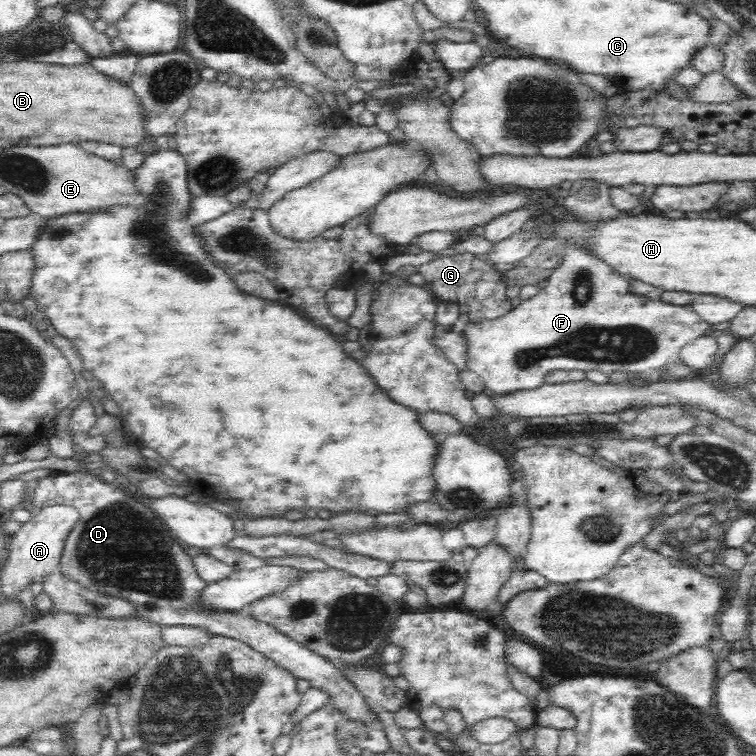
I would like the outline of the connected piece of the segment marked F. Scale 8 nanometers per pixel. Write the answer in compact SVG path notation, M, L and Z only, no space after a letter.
M566 247L561 265L536 296L515 302L512 310L496 320L469 320L464 325L460 333L466 343L466 366L462 370L468 369L478 375L490 395L534 390L542 386L544 378L555 370L600 370L606 374L618 370L651 374L679 358L680 351L687 344L715 333L711 324L704 322L688 305L664 304L630 292L628 280L616 274L602 259L590 255L582 247Z

